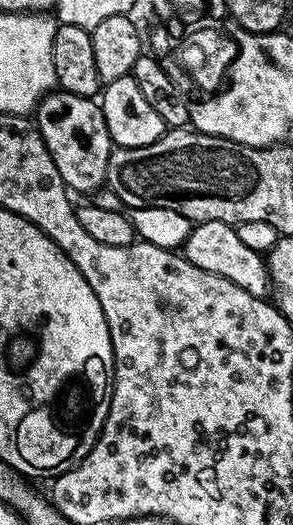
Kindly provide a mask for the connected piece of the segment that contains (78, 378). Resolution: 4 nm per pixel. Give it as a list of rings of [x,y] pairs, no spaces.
[[[90,357],[90,361],[82,361],[82,369],[74,369],[74,373],[66,373],[62,381],[58,381],[58,391],[48,394],[46,413],[54,423],[58,433],[70,437],[74,445],[70,445],[70,453],[58,461],[58,465],[50,465],[50,469],[33,469],[29,474],[34,479],[53,479],[59,473],[66,473],[73,465],[78,464],[87,455],[102,432],[102,425],[110,410],[110,391],[114,384],[114,365],[106,365],[106,373],[98,369],[98,357]]]

